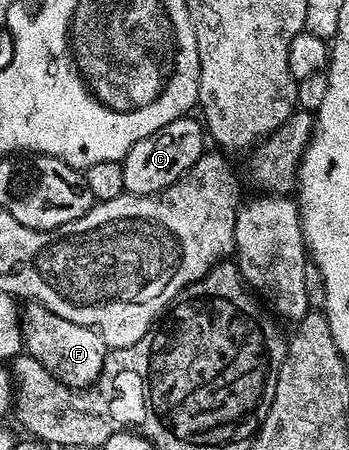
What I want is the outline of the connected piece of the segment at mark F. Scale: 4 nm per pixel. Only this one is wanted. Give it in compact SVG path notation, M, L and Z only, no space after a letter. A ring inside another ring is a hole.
M25 301L20 315L20 332L23 349L55 371L65 385L86 387L98 380L109 347L104 345L102 336L98 336L96 330L82 328L82 324L74 324L70 320L62 320L62 316L50 312L50 308L41 302Z

